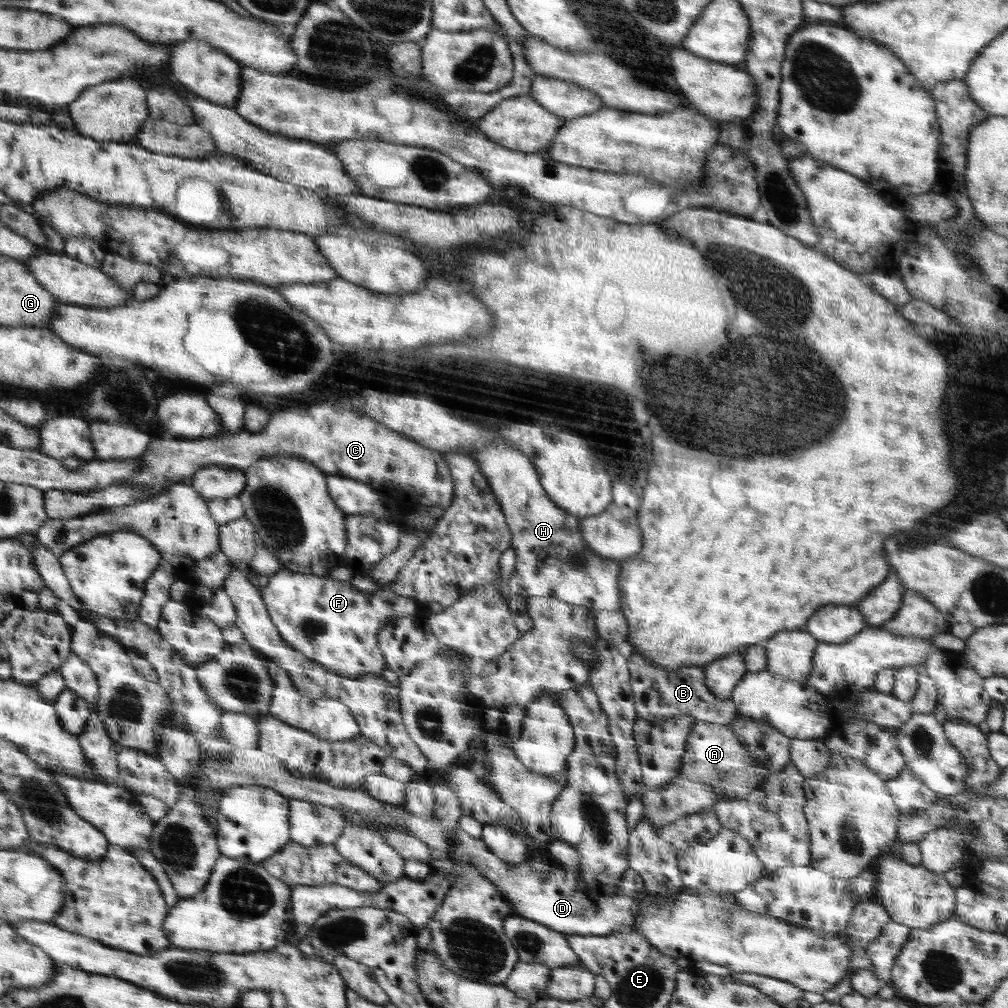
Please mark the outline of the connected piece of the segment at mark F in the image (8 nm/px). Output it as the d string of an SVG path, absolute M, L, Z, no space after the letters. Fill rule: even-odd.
M281 569L269 577L268 584L259 589L268 614L280 636L306 658L341 676L378 676L387 669L387 658L378 643L378 634L396 617L410 617L419 611L412 597L398 595L388 588L379 589L373 595L356 590L349 581L340 581L322 575Z

